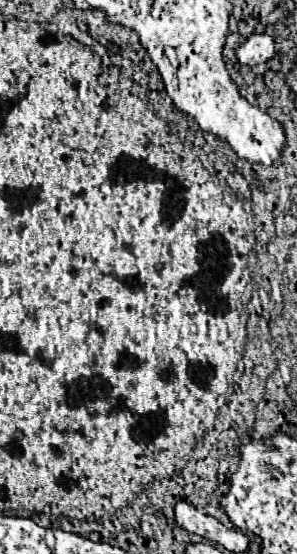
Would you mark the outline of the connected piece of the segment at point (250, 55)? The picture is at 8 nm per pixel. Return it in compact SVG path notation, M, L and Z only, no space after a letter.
M252 33L244 43L238 45L236 49L236 57L242 65L258 65L264 63L268 59L272 59L276 53L274 49L274 41L272 37L268 37L266 33Z

